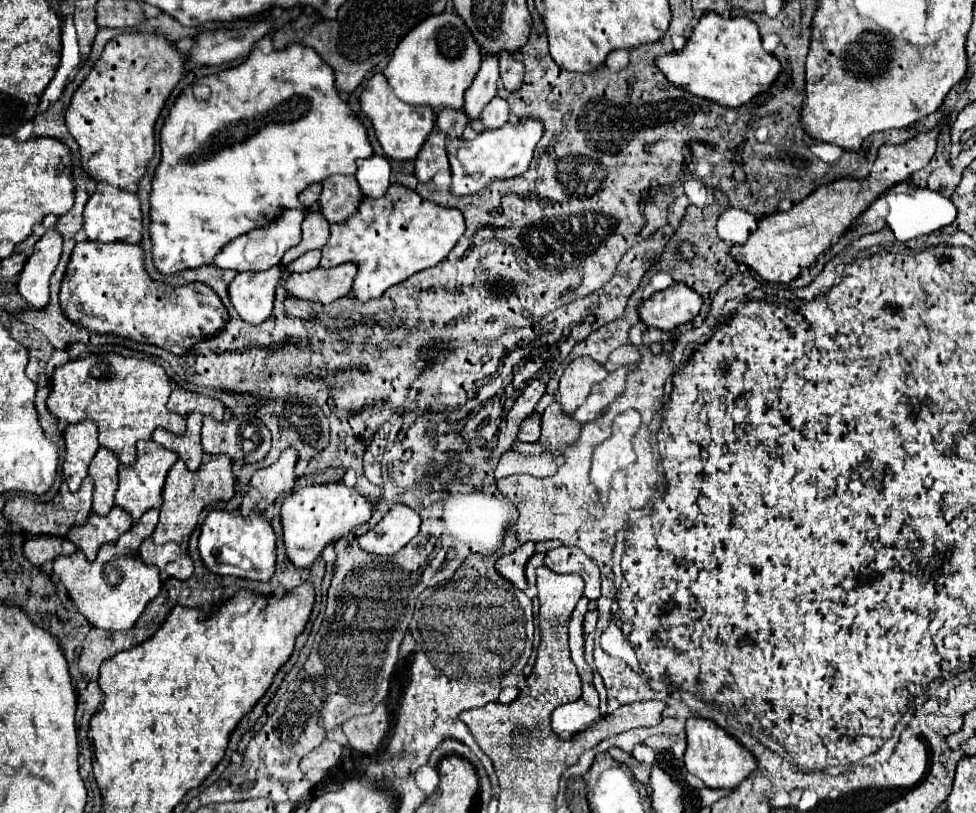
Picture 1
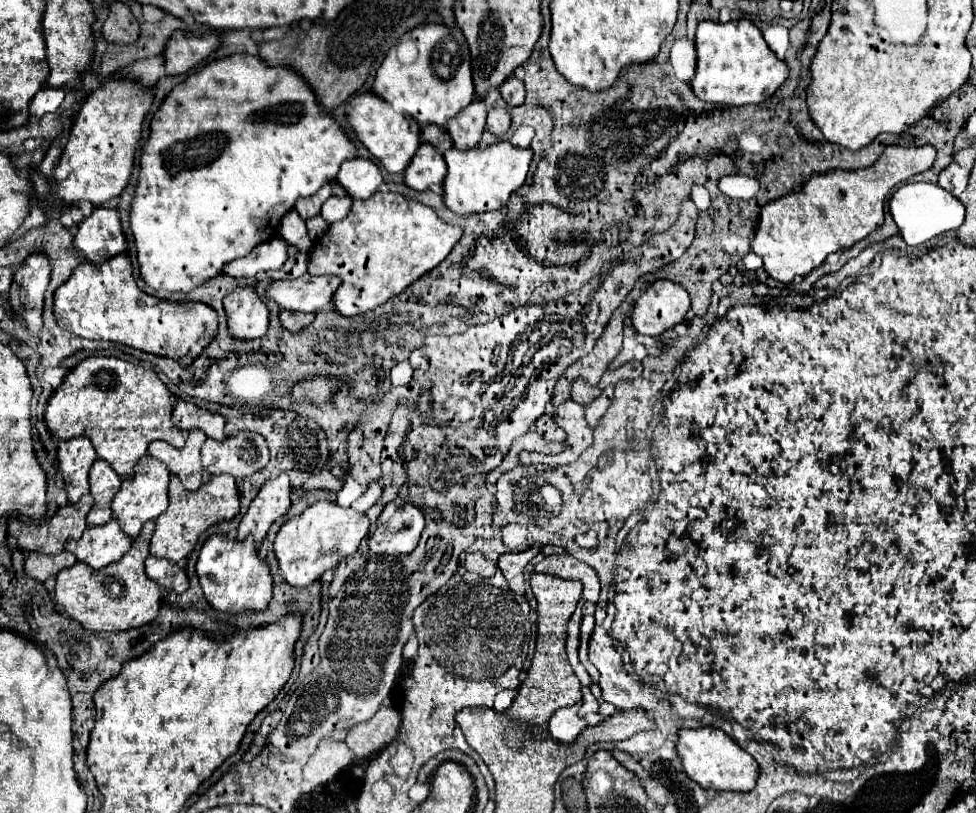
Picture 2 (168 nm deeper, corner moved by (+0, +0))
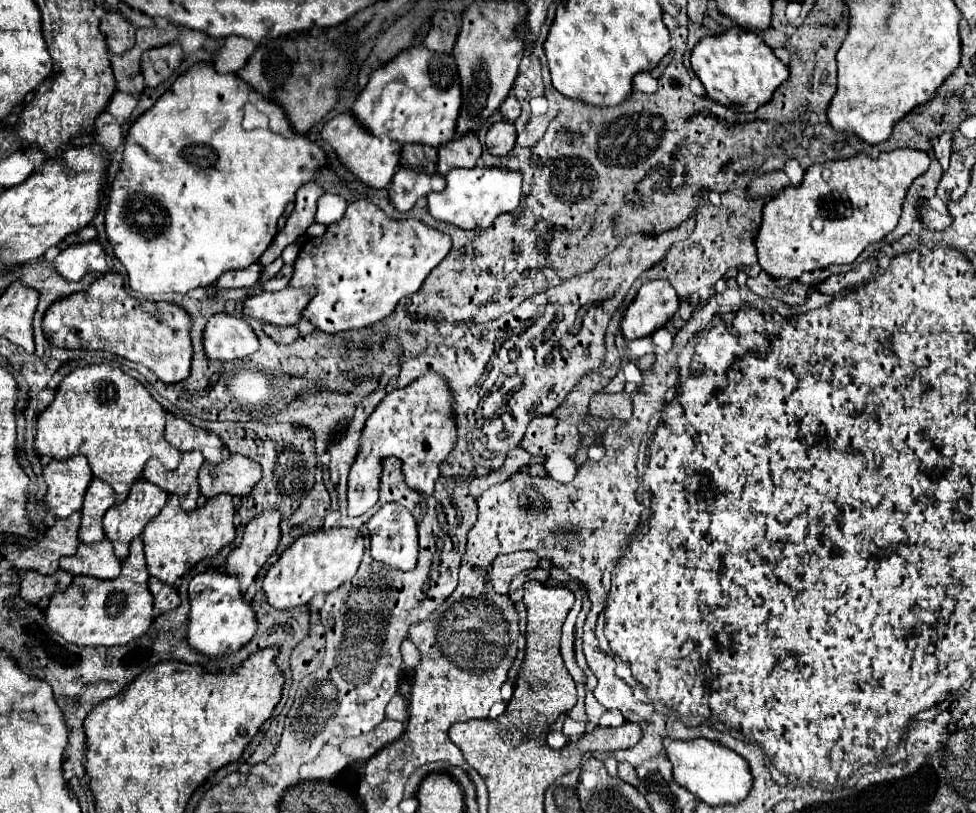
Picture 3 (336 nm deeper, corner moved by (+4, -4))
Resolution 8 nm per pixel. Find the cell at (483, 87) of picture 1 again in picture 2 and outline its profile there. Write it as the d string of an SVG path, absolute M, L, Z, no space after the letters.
M473 102L459 116L451 118L449 124L445 124L445 130L453 140L453 148L457 150L477 148L477 144L481 142L481 134L485 130L485 116L487 116L485 104Z

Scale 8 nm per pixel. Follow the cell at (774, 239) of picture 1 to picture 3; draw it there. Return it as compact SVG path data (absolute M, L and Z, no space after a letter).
M911 148L883 152L877 158L859 154L849 160L833 160L813 164L807 168L803 182L793 188L787 186L779 196L769 200L763 208L763 220L755 238L759 266L773 278L795 280L803 272L827 268L831 264L851 264L865 246L885 238L899 220L901 202L909 184L929 168L929 154Z

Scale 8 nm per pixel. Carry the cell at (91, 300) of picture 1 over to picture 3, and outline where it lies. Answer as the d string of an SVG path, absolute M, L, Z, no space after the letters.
M119 272L97 276L87 290L57 300L43 318L43 332L59 348L105 350L145 364L163 382L175 384L189 376L191 368L191 316L177 304L145 302L129 296Z

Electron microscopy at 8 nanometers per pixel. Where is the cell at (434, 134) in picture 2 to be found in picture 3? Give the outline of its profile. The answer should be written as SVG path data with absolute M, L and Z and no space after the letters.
M421 144L403 146L401 164L429 170L429 174L437 172L437 148L433 148L433 146L421 146Z

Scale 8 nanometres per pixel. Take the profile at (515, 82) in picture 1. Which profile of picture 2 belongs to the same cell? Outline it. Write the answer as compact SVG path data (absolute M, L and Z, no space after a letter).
M515 76L513 78L507 78L505 84L501 84L499 88L503 100L509 104L509 106L521 106L523 100L525 100L525 86L521 80L517 80Z

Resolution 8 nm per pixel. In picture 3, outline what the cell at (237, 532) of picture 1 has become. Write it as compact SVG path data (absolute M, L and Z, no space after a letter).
M207 568L203 574L197 574L189 582L189 646L207 654L221 656L239 650L247 644L257 630L257 616L253 604L245 600L241 592L239 578L227 572L219 572L217 568Z

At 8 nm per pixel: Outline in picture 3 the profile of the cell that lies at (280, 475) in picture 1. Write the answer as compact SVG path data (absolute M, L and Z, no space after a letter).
M277 508L263 510L261 514L249 520L241 544L227 556L227 572L239 576L243 592L249 588L249 584L259 574L261 566L277 548L281 536L279 524L281 512Z

